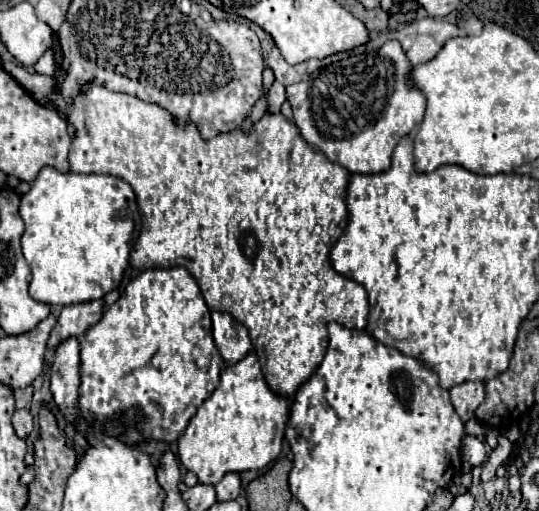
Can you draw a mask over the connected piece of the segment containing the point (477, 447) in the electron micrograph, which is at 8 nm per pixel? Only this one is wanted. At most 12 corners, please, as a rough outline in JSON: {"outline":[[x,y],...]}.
{"outline":[[472,435],[462,439],[462,457],[472,467],[486,461],[486,447]]}

